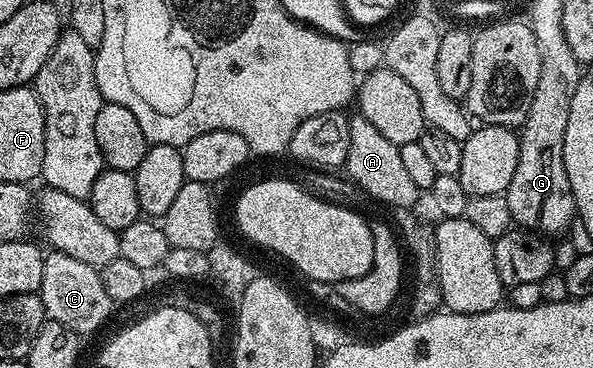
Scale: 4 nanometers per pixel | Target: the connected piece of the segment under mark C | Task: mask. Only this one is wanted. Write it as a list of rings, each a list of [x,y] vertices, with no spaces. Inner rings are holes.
[[[48,250],[43,256],[41,289],[37,293],[47,310],[50,322],[65,325],[80,337],[91,335],[111,315],[113,304],[103,284],[103,276],[93,265],[69,257],[69,253]]]

